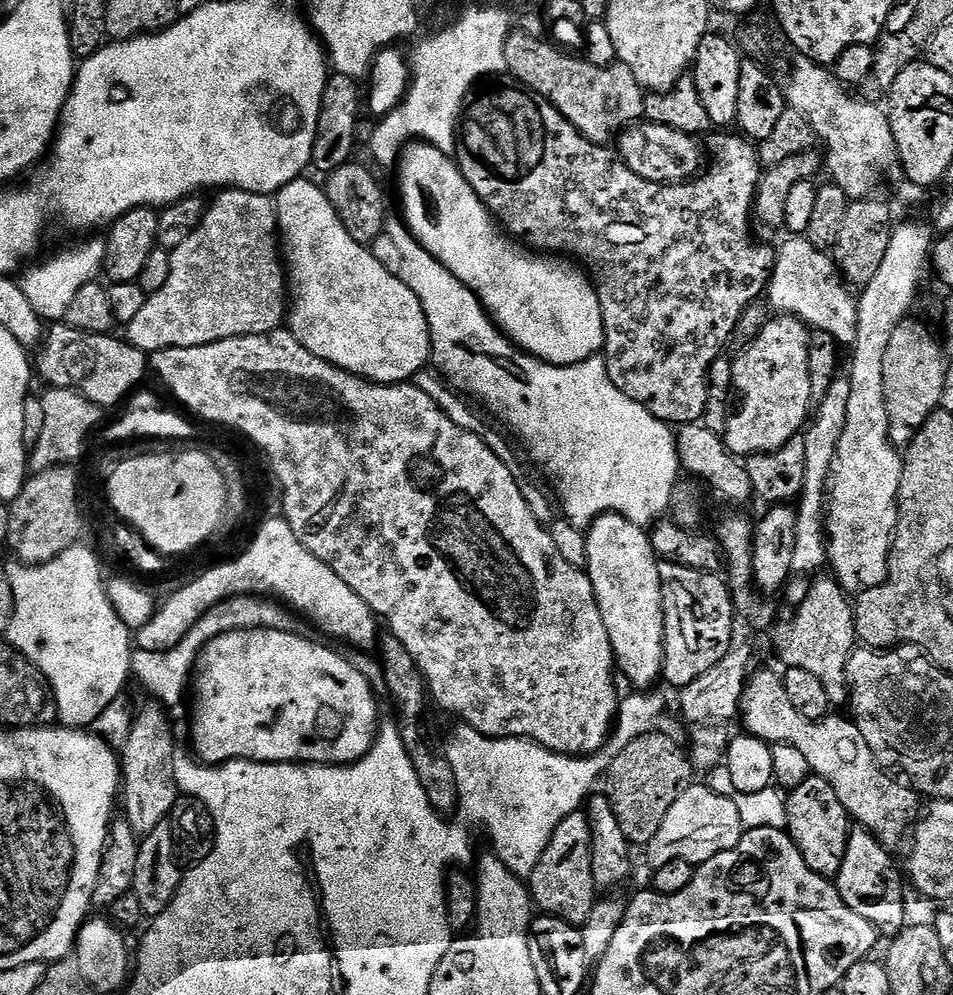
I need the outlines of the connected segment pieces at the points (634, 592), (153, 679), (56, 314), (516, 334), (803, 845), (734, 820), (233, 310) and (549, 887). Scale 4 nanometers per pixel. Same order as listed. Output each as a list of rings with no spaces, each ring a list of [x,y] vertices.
[[[605,512],[597,516],[586,532],[584,551],[586,571],[594,588],[602,622],[606,622],[606,634],[610,634],[610,646],[616,656],[619,675],[632,683],[636,690],[648,690],[655,680],[661,679],[664,670],[664,587],[660,581],[661,561],[652,549],[651,535],[641,525],[630,522],[617,512]]]
[[[235,596],[212,607],[187,631],[182,641],[168,651],[142,651],[135,649],[131,658],[131,675],[161,705],[171,708],[181,702],[186,686],[190,684],[196,660],[206,645],[224,633],[237,632],[240,629],[295,629],[292,615],[285,607],[275,601],[253,596]]]
[[[103,239],[88,240],[85,244],[62,249],[57,256],[42,261],[37,268],[32,268],[25,274],[24,280],[22,279],[25,296],[41,320],[44,322],[64,320],[66,310],[70,310],[70,302],[74,299],[74,294],[78,294],[82,286],[93,283],[101,275],[105,254],[106,243]]]
[[[413,142],[401,151],[398,157],[400,204],[404,207],[407,231],[478,297],[484,311],[521,352],[545,364],[559,365],[577,364],[597,355],[604,347],[604,323],[591,279],[575,263],[552,254],[537,254],[505,234],[480,195],[460,172],[459,163],[448,155],[445,149],[423,142]]]
[[[809,774],[798,787],[787,793],[785,808],[788,819],[786,831],[802,854],[806,866],[819,876],[835,877],[840,868],[840,858],[848,845],[850,817],[826,778]]]
[[[693,783],[680,793],[674,806],[670,806],[666,818],[662,818],[662,826],[658,826],[658,834],[654,834],[654,838],[646,846],[649,865],[655,869],[674,858],[682,858],[699,866],[718,853],[738,846],[745,831],[732,796],[723,796],[710,790],[707,783]]]
[[[240,188],[224,190],[213,204],[204,209],[204,217],[197,228],[191,229],[179,246],[170,252],[170,278],[166,278],[166,286],[162,290],[151,293],[142,306],[142,311],[134,317],[134,322],[126,325],[126,339],[138,350],[147,352],[163,352],[165,348],[189,348],[190,346],[206,346],[210,342],[218,342],[235,336],[253,336],[275,332],[286,320],[286,268],[282,263],[282,248],[278,243],[278,225],[276,222],[276,201],[271,195],[262,192],[243,192]]]
[[[583,811],[570,814],[558,822],[538,866],[530,877],[530,896],[537,909],[549,916],[582,926],[598,899],[592,869],[592,831]]]

